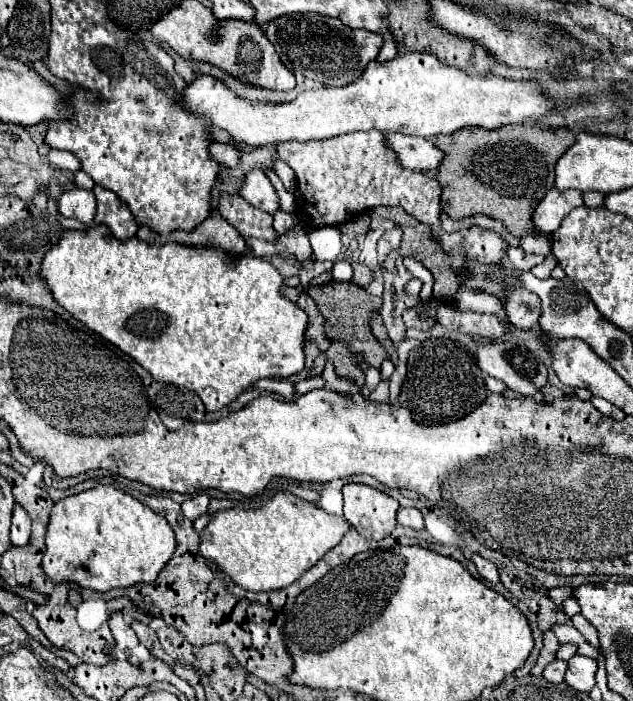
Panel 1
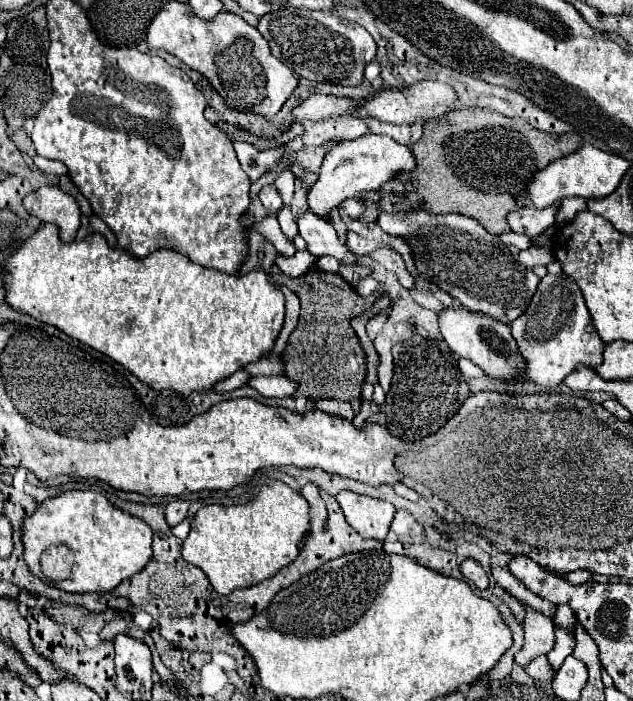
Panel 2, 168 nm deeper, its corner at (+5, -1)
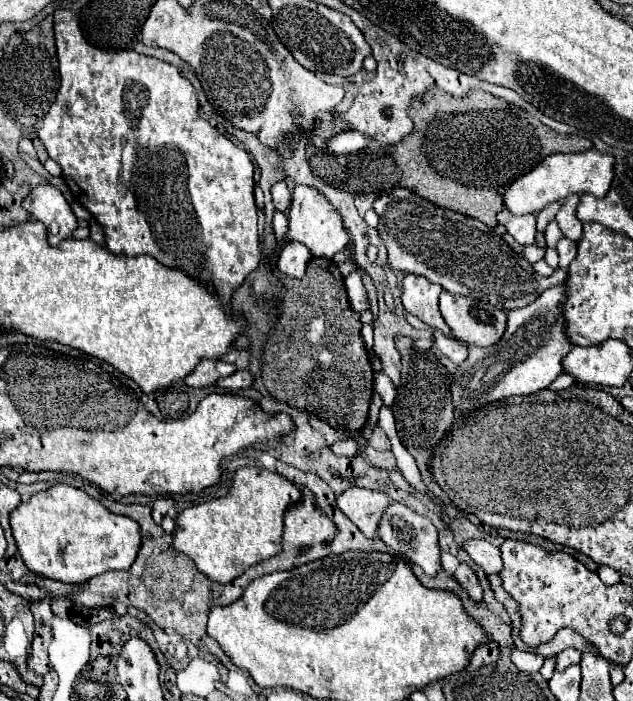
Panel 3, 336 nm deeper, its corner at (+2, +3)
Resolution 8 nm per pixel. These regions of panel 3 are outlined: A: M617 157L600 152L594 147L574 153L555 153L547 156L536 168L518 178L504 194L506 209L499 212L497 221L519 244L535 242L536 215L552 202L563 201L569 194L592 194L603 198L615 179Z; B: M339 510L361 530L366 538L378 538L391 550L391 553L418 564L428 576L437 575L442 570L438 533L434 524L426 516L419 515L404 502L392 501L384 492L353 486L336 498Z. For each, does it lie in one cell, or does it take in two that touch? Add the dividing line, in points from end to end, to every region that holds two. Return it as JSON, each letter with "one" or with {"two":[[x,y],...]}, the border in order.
{"A":{"two":[[506,209],[508,208],[516,214],[536,214]]},"B":{"two":[[392,501],[380,519],[377,529],[378,536]]}}

